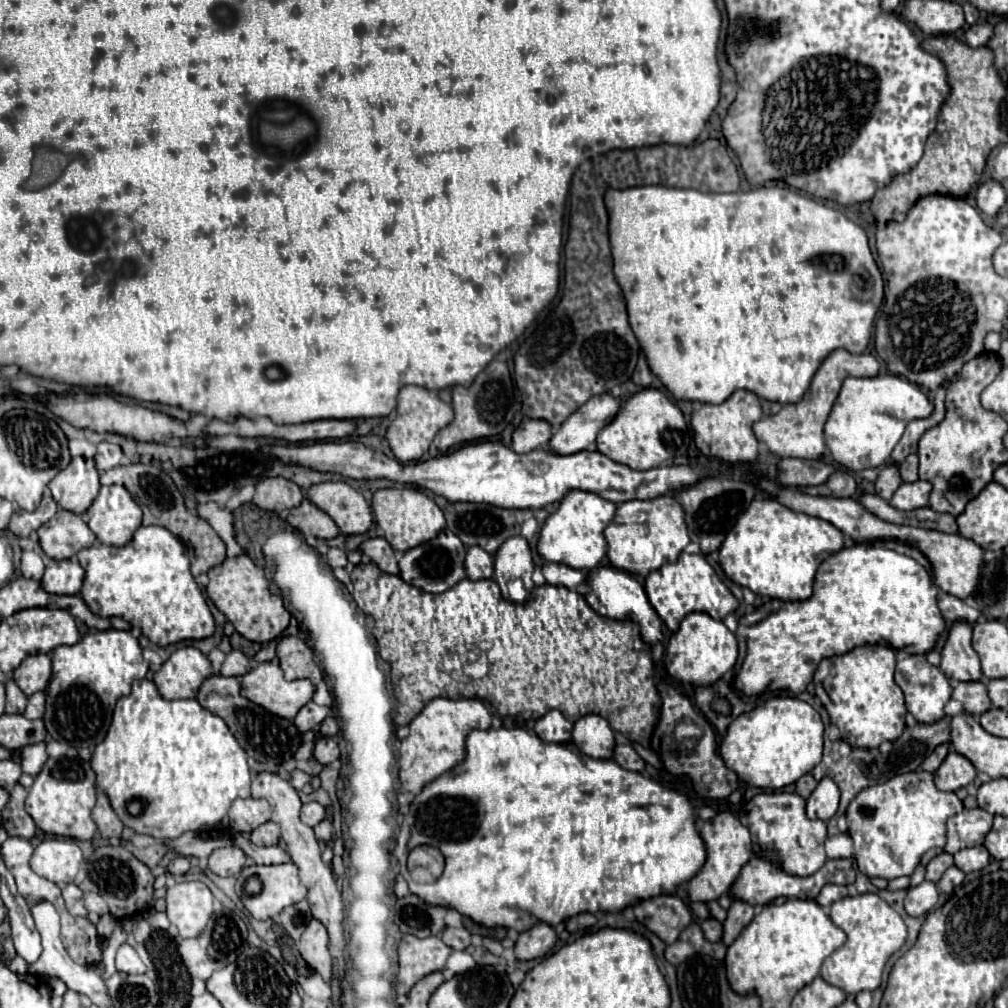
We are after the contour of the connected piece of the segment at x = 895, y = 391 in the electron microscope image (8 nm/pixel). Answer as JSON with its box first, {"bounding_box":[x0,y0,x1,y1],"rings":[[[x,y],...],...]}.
{"bounding_box":[825,375,933,471],"rings":[[[877,375],[871,379],[847,377],[825,423],[825,443],[833,459],[851,471],[885,465],[907,425],[901,409],[913,409],[913,419],[923,419],[933,413],[927,395],[907,379],[897,375]]]}

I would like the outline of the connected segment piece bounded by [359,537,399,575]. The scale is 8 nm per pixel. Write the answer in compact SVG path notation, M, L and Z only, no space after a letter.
M373 537L361 543L361 553L365 553L383 573L391 573L397 575L399 567L397 567L397 559L393 563L393 549L391 545L383 539L383 537Z

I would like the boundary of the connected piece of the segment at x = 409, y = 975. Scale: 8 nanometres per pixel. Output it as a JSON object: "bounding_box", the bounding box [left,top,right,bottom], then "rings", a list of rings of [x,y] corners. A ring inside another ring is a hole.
{"bounding_box":[397,935,453,997],"rings":[[[403,935],[397,951],[399,951],[397,995],[403,997],[421,977],[425,977],[431,971],[441,971],[453,949],[447,947],[439,937],[419,939],[413,935]]]}

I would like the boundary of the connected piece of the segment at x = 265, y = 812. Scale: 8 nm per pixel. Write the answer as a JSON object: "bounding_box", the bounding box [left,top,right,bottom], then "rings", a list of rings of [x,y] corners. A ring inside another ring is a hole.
{"bounding_box":[229,799,271,833],"rings":[[[235,799],[229,809],[229,823],[239,833],[251,833],[271,819],[271,805],[265,799]]]}

